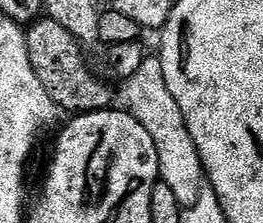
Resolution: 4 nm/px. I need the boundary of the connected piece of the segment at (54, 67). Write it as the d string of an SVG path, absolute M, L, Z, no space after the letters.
M50 18L42 19L28 27L25 35L32 68L54 105L67 114L106 111L112 105L113 96L107 87L99 86L98 80L88 70L80 43L61 24Z

